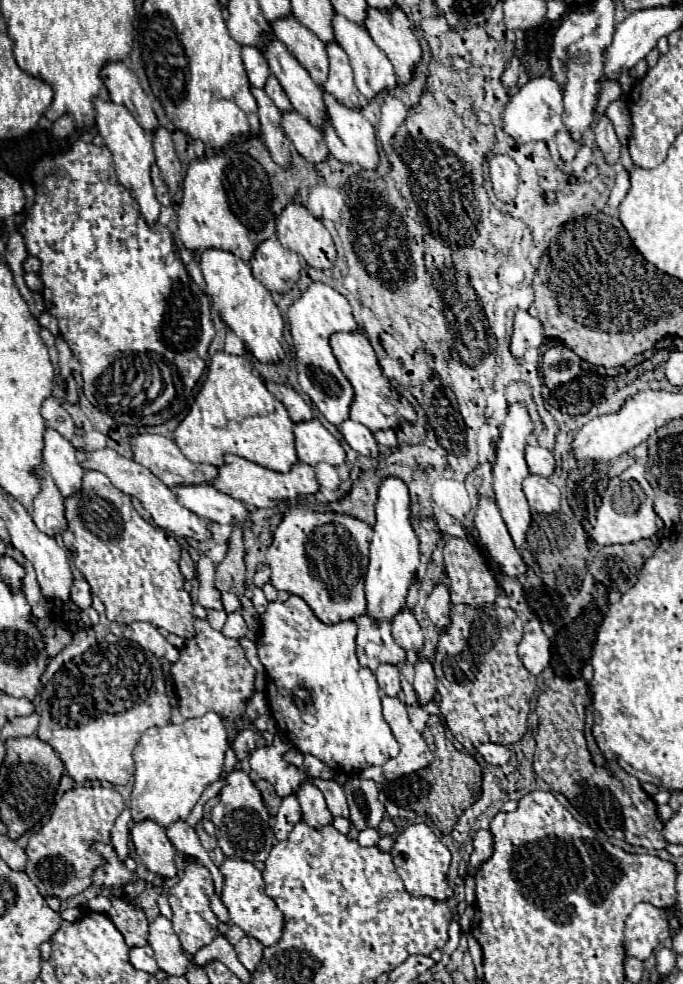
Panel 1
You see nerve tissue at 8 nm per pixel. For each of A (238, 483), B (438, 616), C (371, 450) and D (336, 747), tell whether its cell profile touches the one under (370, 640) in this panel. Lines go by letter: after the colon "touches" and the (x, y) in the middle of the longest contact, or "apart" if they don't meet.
A: apart
B: apart
C: apart
D: touches (355, 649)

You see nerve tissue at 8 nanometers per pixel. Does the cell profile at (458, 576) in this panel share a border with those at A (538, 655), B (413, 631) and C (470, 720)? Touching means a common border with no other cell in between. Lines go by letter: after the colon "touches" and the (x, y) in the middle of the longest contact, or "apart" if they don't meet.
A: apart
B: apart
C: touches (473, 605)

